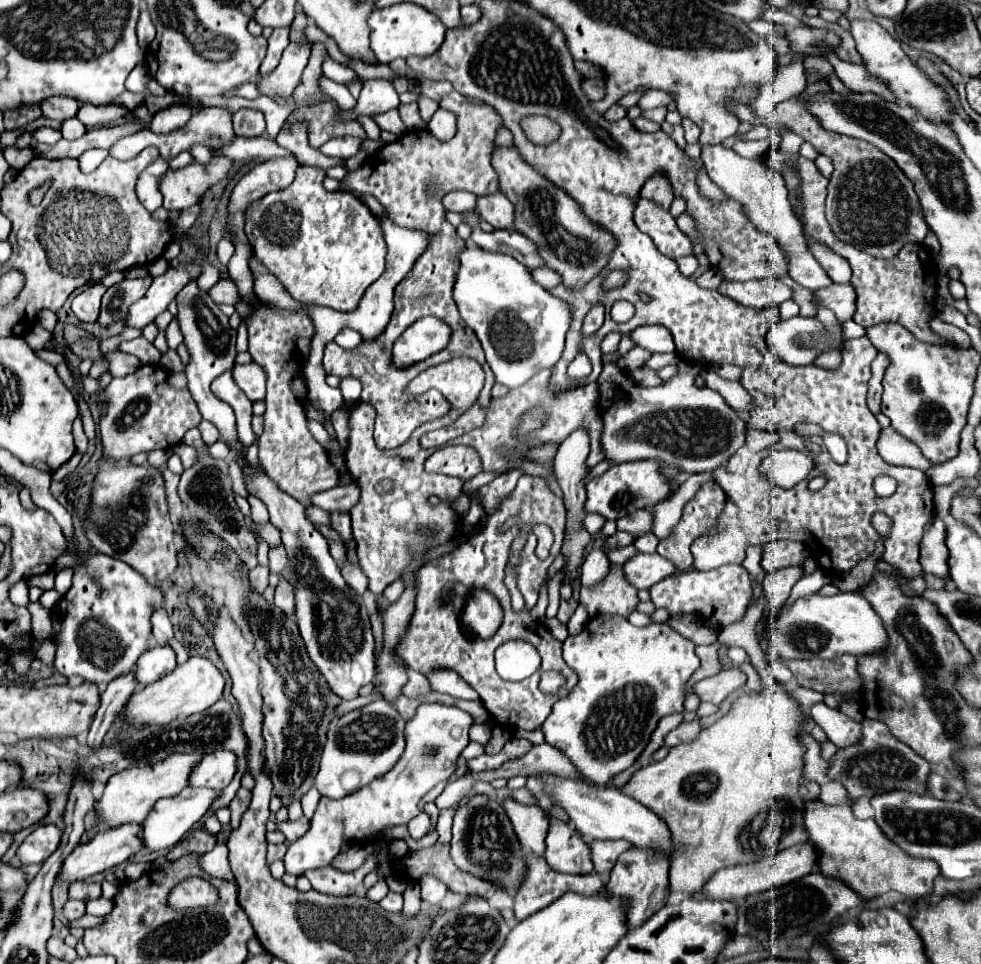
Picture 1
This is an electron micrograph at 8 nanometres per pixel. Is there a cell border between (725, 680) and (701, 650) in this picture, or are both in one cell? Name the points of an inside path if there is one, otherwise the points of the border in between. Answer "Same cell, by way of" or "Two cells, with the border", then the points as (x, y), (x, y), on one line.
Two cells, with the border (694, 687), (694, 685), (696, 683), (699, 683), (703, 678), (714, 676), (716, 673), (719, 673), (724, 668)

